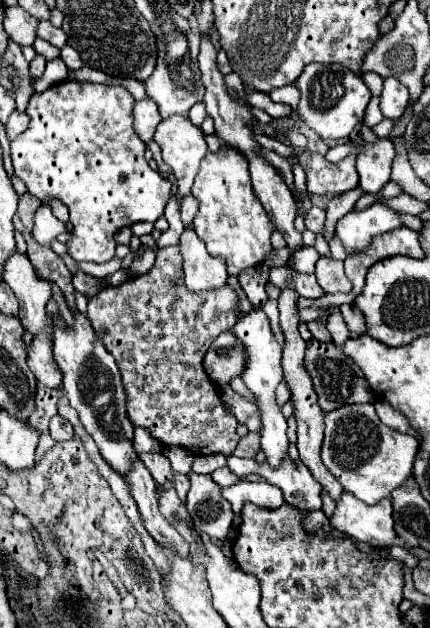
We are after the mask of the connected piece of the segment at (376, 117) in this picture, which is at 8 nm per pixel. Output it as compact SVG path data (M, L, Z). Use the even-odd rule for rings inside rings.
M373 97L369 107L367 107L367 113L365 113L365 123L369 127L375 127L377 123L381 123L381 119L383 119L383 115L379 111L379 97Z

